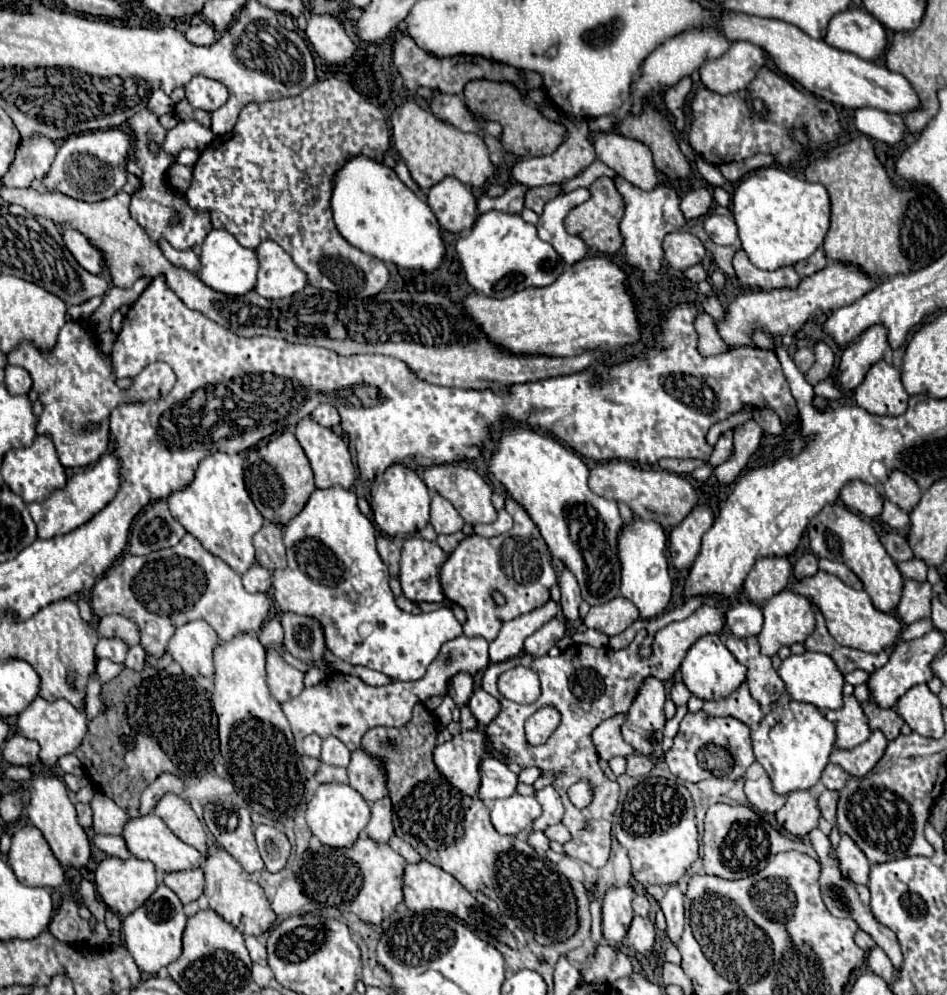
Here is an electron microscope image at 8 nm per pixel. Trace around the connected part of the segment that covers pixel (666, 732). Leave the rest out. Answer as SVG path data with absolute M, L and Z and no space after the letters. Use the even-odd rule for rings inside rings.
M680 706L680 708L677 708L676 715L672 719L667 720L663 730L663 736L665 738L673 739L676 736L679 730L679 724L682 718L686 716L686 712L688 712L686 706Z

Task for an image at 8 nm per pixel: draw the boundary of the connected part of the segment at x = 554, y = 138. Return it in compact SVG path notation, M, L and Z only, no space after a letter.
M472 80L464 86L464 104L466 108L478 118L478 120L486 120L486 122L498 122L502 126L502 134L498 136L502 148L510 154L516 154L516 156L544 156L544 154L550 154L554 152L554 148L558 148L558 144L564 140L564 132L566 128L562 124L556 124L556 122L550 122L546 120L536 108L530 108L524 100L522 100L522 94L512 86L512 84L498 84L498 82L490 82L490 80Z

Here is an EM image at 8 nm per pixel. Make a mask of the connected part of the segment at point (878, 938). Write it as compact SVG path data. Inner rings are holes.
M816 828L816 830L812 830L808 836L810 836L810 840L812 840L814 850L816 850L816 852L818 852L818 856L820 856L820 866L822 866L822 874L820 874L820 888L822 888L822 898L824 898L826 908L828 908L834 916L840 916L840 918L852 918L852 920L856 920L856 924L858 924L864 932L868 932L868 934L874 938L874 942L876 942L876 944L878 944L878 946L880 946L886 954L888 954L888 958L892 960L894 968L898 970L898 968L900 968L900 964L902 964L900 944L898 944L898 940L896 940L894 932L892 932L890 928L882 926L882 924L880 924L880 922L872 916L870 906L868 906L868 902L870 902L868 886L854 884L852 880L848 880L848 878L844 878L844 876L840 874L838 860L836 860L836 856L832 854L832 846L830 846L828 836L824 836L818 828Z

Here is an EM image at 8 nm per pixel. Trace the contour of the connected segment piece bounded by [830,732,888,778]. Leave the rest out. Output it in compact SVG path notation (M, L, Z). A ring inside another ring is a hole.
M874 732L864 744L860 744L854 750L838 750L838 748L834 748L832 754L830 754L830 762L844 768L850 776L862 778L882 758L886 746L888 746L888 740L882 736L882 732Z

